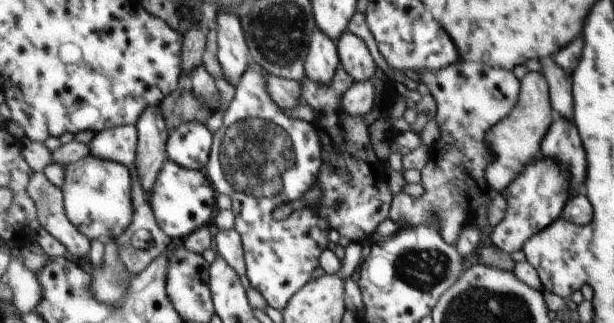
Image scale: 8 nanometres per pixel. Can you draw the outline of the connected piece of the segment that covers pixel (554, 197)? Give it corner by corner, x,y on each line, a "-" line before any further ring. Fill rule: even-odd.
539,157
534,160
512,185
502,192
507,201
507,211
505,217
493,227
489,236
491,243
505,253
521,251
533,236
562,220
564,208
570,198
570,184
569,172
562,165
549,158

